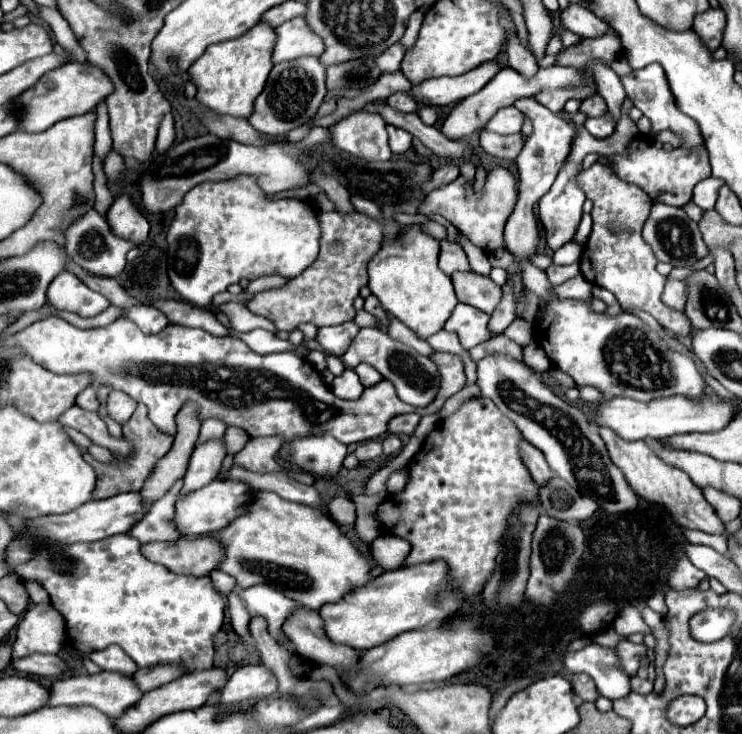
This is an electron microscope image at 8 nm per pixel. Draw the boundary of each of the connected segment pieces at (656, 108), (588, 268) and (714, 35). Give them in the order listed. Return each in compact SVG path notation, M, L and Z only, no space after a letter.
M650 64L642 70L634 70L632 74L624 76L622 78L622 84L624 84L624 90L628 94L628 98L632 98L632 102L636 104L636 108L652 122L652 130L648 132L648 136L654 136L658 134L660 130L672 130L672 132L678 132L682 138L684 138L684 146L700 146L704 144L702 140L702 134L698 130L698 124L694 120L690 120L690 116L682 114L676 106L676 100L672 98L672 90L670 90L670 84L666 80L666 74L664 74L664 68L660 64Z
M592 164L588 170L580 172L576 176L578 186L586 194L588 200L592 200L592 234L584 246L582 258L580 258L580 270L582 276L592 282L594 286L610 290L622 308L634 308L644 310L652 314L660 326L670 330L676 336L688 336L690 334L690 320L684 312L676 312L662 304L660 294L664 290L666 278L656 272L656 256L652 248L642 238L642 226L650 214L652 200L646 196L646 192L638 186L632 186L624 180L620 180L616 174L612 174L602 164Z
M710 8L698 16L694 16L692 30L698 34L702 44L710 50L716 50L722 42L722 32L726 26L724 12L720 8Z

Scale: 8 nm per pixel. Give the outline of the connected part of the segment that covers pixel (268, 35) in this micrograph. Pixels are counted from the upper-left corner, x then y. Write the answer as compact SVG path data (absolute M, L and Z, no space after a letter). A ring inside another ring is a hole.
M256 24L240 38L226 40L226 44L212 44L210 48L206 48L206 52L188 68L188 78L196 86L198 104L220 116L228 114L234 118L248 118L252 114L254 100L262 92L268 72L272 68L270 56L274 40L276 34L270 26Z

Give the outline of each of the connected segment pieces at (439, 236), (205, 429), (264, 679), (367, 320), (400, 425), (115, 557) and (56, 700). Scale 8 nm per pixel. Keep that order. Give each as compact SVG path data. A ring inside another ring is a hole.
M426 222L426 224L422 224L422 226L426 226L426 232L430 234L430 236L434 236L436 240L448 240L448 234L446 234L446 228L442 226L442 224L438 224L438 222Z
M206 418L202 422L202 428L200 428L200 438L198 438L198 444L204 442L204 440L210 440L210 438L220 438L224 436L226 432L226 424L222 420L216 420L216 418Z
M262 664L240 666L224 686L220 700L224 704L240 702L256 696L274 696L278 692L278 680L274 680L272 672L266 672Z
M364 308L356 312L356 318L354 318L354 322L356 322L360 328L366 328L366 326L370 326L370 328L378 328L378 326L380 326L378 318L376 318L376 316L372 316L370 312L366 312Z
M402 414L402 416L394 416L388 424L388 432L390 434L404 434L404 436L410 436L416 426L418 426L418 420L420 416L418 414Z
M116 534L90 544L72 544L68 548L42 546L26 564L16 568L22 580L38 580L50 594L54 608L66 620L66 634L70 646L80 654L88 656L110 644L118 644L138 668L172 664L184 668L184 674L212 668L214 636L220 632L224 622L224 598L214 588L208 576L180 576L154 564L140 554L140 542L130 534Z
M100 672L100 674L78 674L60 678L50 686L48 706L92 706L106 716L118 718L126 708L136 704L142 698L142 692L134 686L130 676L120 676L118 672Z

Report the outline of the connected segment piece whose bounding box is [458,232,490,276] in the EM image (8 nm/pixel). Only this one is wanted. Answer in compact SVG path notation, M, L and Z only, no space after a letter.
M458 232L458 244L464 248L464 252L466 252L468 260L470 260L472 272L488 276L490 274L490 262L488 262L488 256L482 252L482 248L476 248L474 244L470 244L466 240L466 236L460 236L460 232Z

